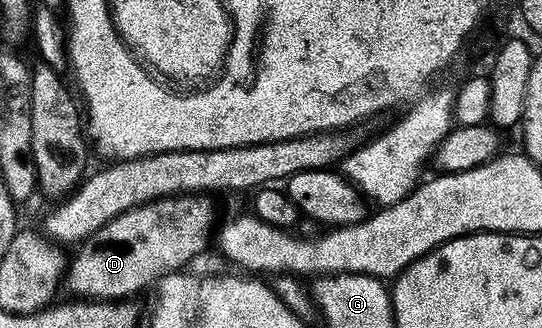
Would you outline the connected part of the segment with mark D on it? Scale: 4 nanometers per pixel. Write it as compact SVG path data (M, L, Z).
M208 194L167 196L164 200L155 200L118 214L75 249L76 257L71 257L66 273L66 288L76 298L120 302L125 298L132 298L135 292L140 292L143 288L151 289L171 272L187 269L187 264L207 246L208 239L211 236L213 239L212 200L213 197Z

